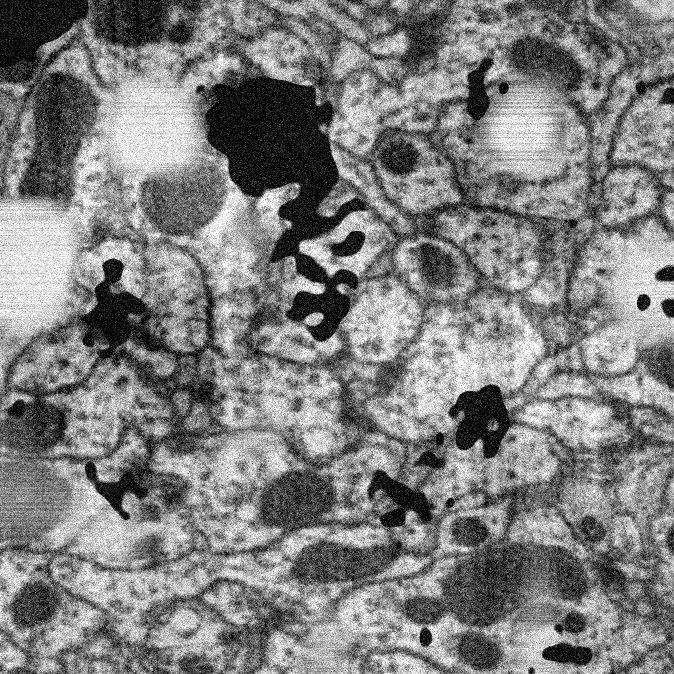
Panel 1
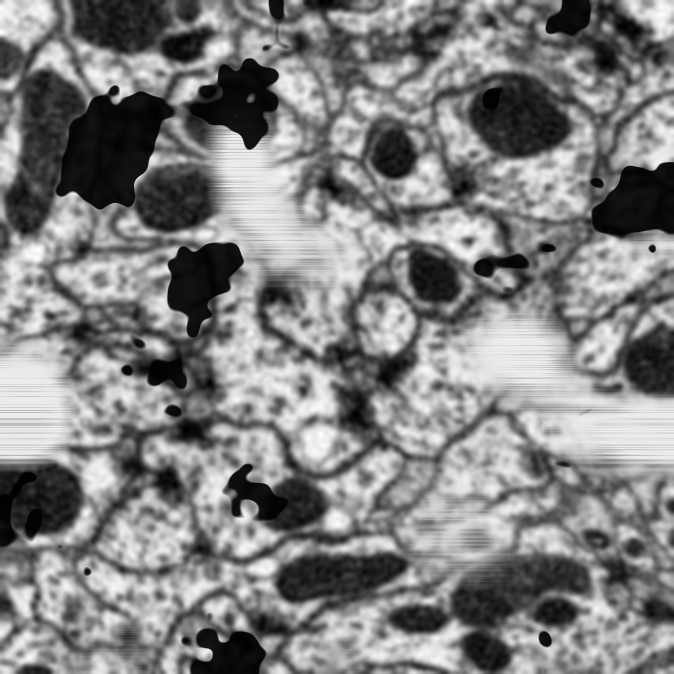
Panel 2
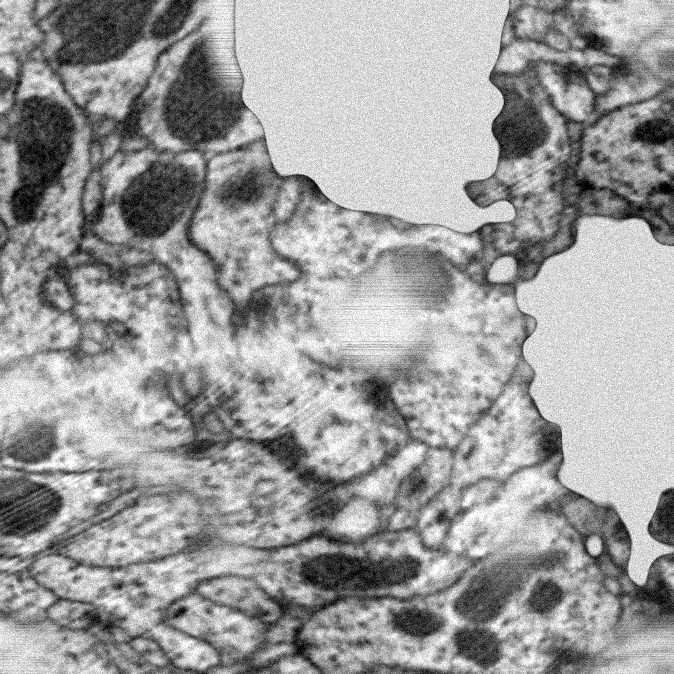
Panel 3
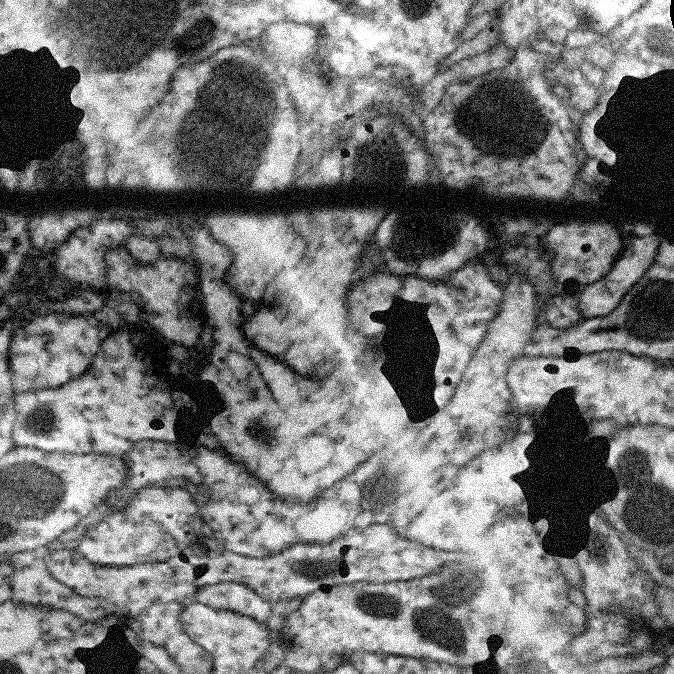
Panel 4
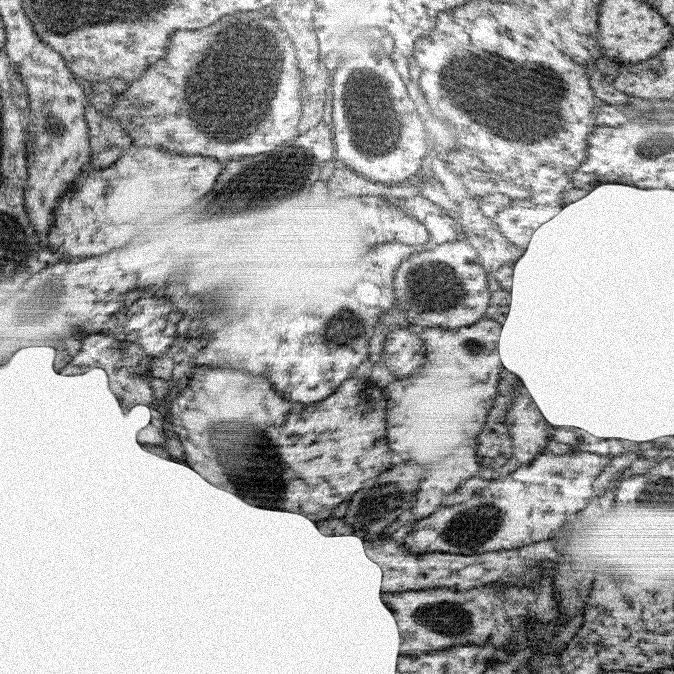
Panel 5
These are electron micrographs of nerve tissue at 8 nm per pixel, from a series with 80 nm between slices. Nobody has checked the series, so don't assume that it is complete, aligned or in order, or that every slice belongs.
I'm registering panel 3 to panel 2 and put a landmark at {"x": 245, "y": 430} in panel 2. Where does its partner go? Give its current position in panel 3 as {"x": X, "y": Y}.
{"x": 263, "y": 438}

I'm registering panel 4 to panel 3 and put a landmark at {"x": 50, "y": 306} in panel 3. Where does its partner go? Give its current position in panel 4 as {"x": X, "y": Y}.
{"x": 75, "y": 270}

